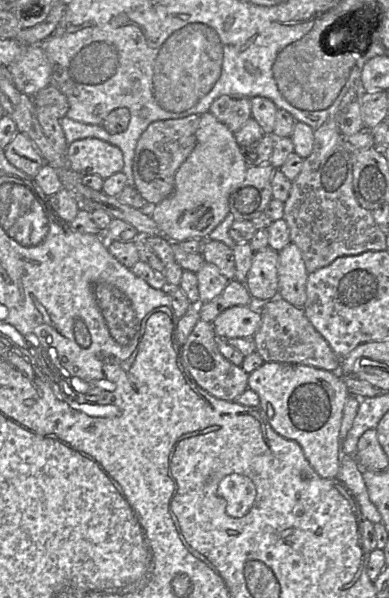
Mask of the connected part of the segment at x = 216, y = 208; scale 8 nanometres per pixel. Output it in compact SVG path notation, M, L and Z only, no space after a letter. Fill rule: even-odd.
M209 111L200 115L196 137L194 150L176 172L172 194L150 207L151 218L171 242L208 240L209 234L229 213L229 198L245 179L248 169L234 132Z

